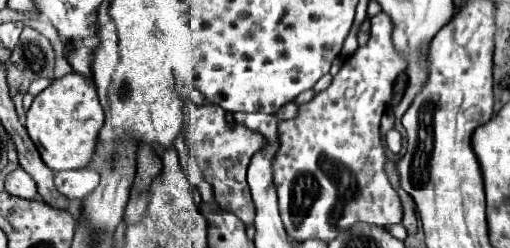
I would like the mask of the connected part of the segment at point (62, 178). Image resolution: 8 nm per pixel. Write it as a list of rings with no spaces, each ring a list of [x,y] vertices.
[[[91,166],[81,170],[57,172],[55,186],[63,196],[71,200],[83,200],[87,194],[91,194],[91,190],[95,190],[95,186],[99,186],[99,174],[95,174]]]

